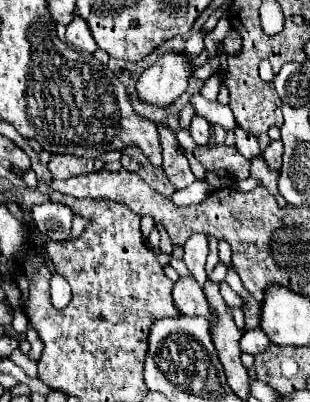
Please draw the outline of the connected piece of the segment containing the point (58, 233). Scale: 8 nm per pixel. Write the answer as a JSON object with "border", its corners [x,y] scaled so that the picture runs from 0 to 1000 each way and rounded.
{"border":[[[148,500],[103,515],[103,545],[129,580],[161,595],[213,595],[226,585],[239,525],[213,505]]]}

